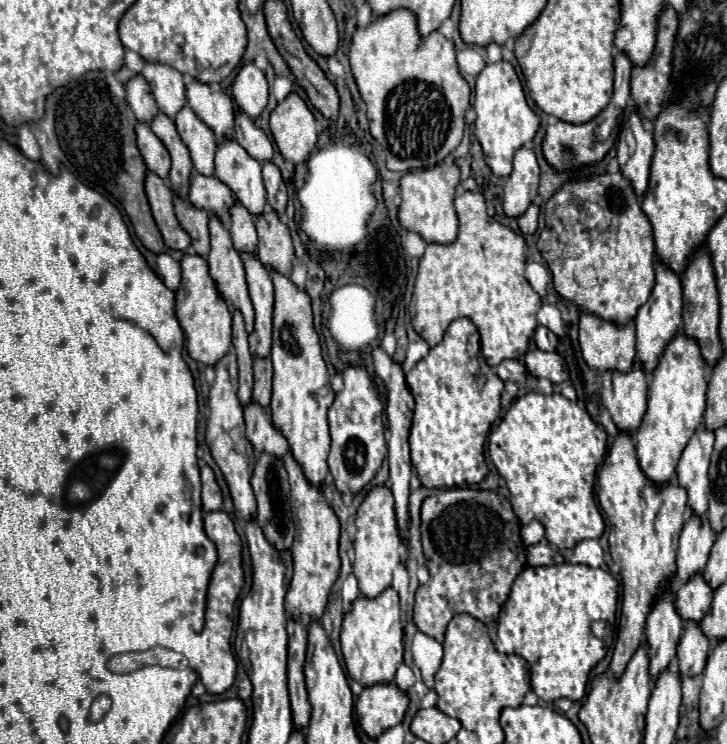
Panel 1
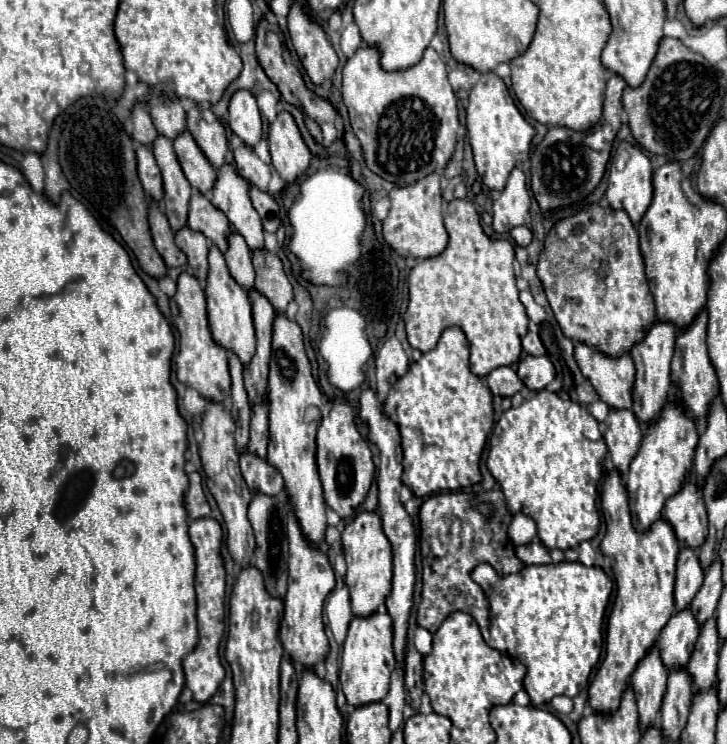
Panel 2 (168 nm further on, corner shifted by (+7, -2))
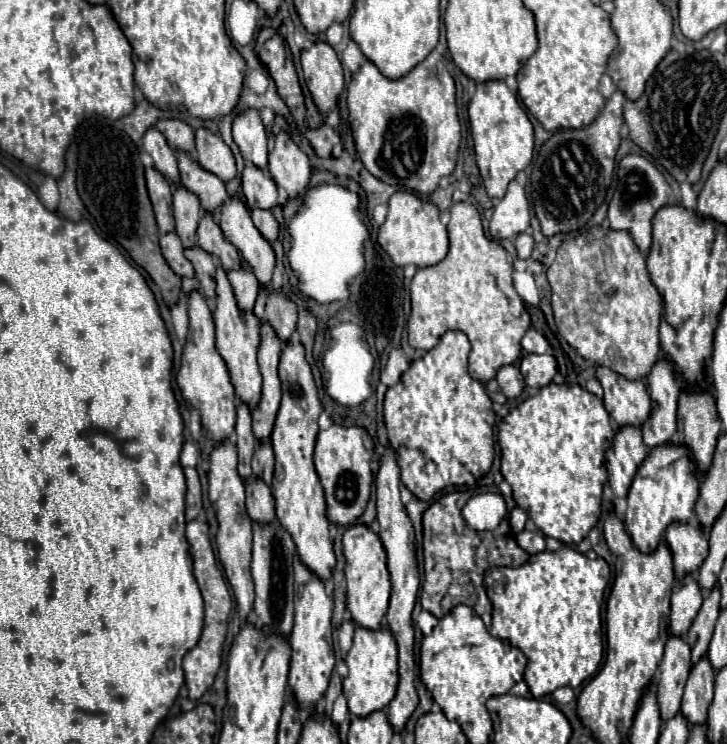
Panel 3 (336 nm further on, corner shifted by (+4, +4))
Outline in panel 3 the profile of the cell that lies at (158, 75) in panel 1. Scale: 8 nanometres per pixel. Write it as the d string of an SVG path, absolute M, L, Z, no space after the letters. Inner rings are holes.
M172 118L158 122L156 128L164 134L170 148L182 150L186 154L194 154L194 132L186 122Z

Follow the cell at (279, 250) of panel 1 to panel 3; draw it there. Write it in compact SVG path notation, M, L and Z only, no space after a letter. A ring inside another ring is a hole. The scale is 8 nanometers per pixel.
M262 290L254 306L254 314L260 324L270 324L282 342L288 342L296 330L296 304L282 292Z

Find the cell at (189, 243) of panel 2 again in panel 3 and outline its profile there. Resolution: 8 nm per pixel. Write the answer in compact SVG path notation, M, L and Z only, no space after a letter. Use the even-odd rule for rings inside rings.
M198 246L192 250L186 250L184 254L194 266L194 272L196 272L196 278L200 282L200 290L202 290L204 298L214 300L216 298L216 280L214 280L216 264L214 264L214 258L210 254L204 254L204 250L200 250Z

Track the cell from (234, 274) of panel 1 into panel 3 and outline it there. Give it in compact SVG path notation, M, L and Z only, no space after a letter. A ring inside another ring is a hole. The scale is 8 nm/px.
M220 270L216 272L216 312L214 312L214 322L216 322L216 350L220 352L220 356L224 358L228 370L230 370L230 378L234 384L234 392L236 398L240 402L244 402L250 410L254 410L260 404L260 386L262 386L262 378L260 378L260 370L256 366L256 354L258 354L258 346L260 346L260 324L258 318L252 312L242 312L236 306L236 300L232 298L232 286L228 286L228 278L226 272Z

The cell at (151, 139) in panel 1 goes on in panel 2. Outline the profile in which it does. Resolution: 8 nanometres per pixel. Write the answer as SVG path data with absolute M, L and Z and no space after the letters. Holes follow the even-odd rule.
M145 144L137 146L137 172L141 178L141 184L145 192L153 200L163 198L163 182L161 182L161 170L157 166L157 160L153 156L153 150Z

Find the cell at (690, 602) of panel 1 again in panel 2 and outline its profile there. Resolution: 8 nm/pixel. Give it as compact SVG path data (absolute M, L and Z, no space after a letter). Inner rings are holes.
M691 608L677 610L669 618L657 640L663 664L667 668L673 668L673 664L687 664L697 636L699 636L699 622L695 620Z

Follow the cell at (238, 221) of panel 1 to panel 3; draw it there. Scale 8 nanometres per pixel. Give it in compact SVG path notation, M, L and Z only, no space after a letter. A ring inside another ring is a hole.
M244 262L240 270L230 270L228 282L232 286L238 308L242 312L250 312L254 308L254 302L258 296L258 282L256 282L252 270L248 270L248 264Z

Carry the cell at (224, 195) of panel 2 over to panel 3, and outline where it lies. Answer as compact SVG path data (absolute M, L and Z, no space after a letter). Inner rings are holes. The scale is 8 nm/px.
M228 200L220 210L220 228L224 238L234 244L244 262L250 264L258 284L264 290L272 290L274 250L268 240L256 230L250 212L242 200Z

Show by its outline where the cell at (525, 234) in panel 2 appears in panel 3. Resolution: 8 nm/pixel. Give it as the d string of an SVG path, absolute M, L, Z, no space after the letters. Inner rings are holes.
M520 234L514 244L516 244L516 252L518 252L518 258L520 258L520 260L530 258L532 248L534 248L534 240L532 240L530 234Z

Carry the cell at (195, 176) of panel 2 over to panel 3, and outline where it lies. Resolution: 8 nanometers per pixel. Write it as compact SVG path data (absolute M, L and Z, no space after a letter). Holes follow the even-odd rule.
M178 152L176 158L178 158L182 186L198 196L202 208L208 214L216 214L216 210L228 200L224 182L214 174L208 174L206 170L202 170L196 164L196 160L190 158L186 152Z

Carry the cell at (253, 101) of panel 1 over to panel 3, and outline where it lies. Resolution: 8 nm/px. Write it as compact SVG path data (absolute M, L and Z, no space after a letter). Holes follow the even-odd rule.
M246 110L244 114L236 116L232 124L234 142L242 154L242 158L262 170L266 170L268 160L268 138L262 126L258 110Z

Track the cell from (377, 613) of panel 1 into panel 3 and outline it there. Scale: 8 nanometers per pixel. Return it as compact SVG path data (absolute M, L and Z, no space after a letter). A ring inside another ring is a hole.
M356 626L354 644L344 660L348 666L348 676L344 680L344 696L348 700L350 714L364 718L376 710L384 710L396 696L398 686L398 648L390 630L366 630L362 626Z

